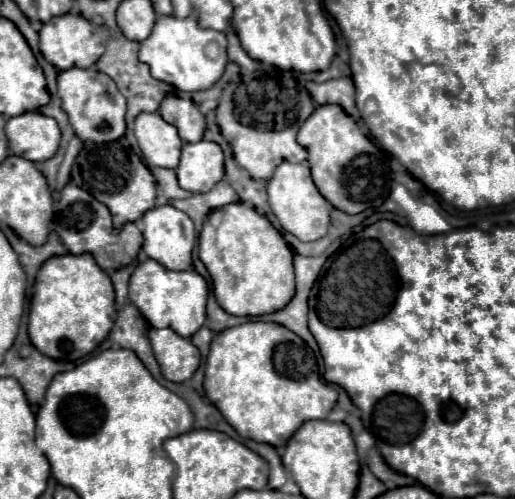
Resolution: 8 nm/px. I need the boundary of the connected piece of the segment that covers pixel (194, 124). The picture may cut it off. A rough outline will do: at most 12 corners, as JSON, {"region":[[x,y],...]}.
{"region":[[166,95],[160,115],[184,141],[202,139],[206,121],[192,99]]}

